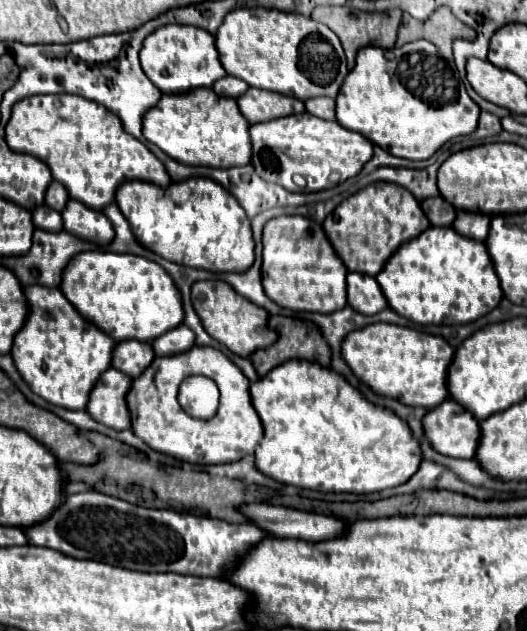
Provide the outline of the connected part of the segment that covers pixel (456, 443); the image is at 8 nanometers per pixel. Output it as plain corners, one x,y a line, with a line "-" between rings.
445,399
423,417
427,441
437,453
449,457
475,457
479,441
477,425
477,419
451,399

